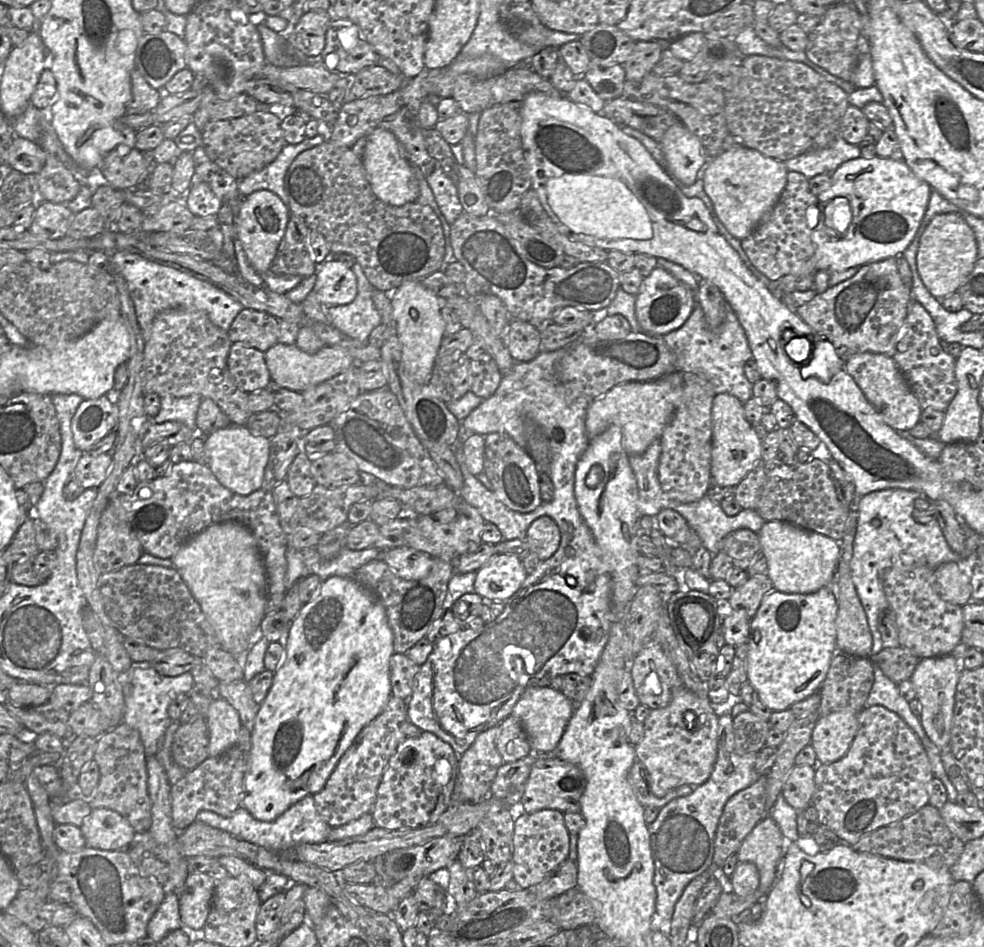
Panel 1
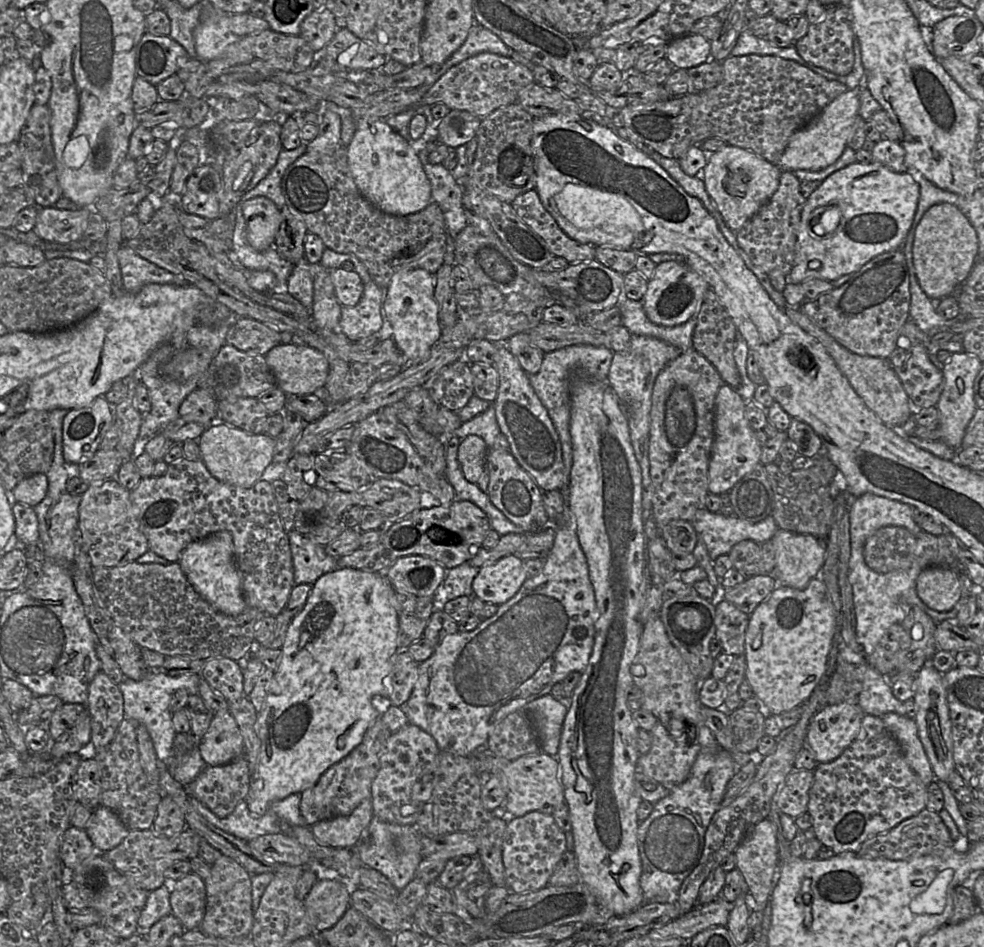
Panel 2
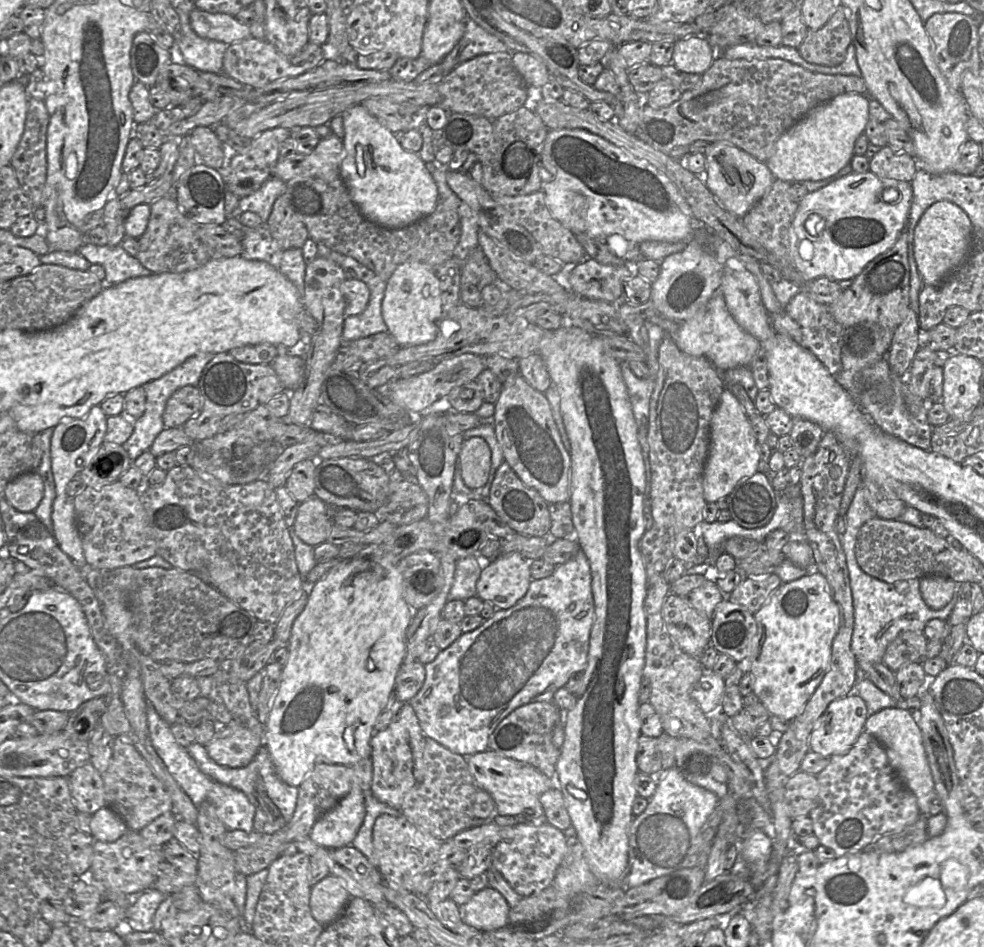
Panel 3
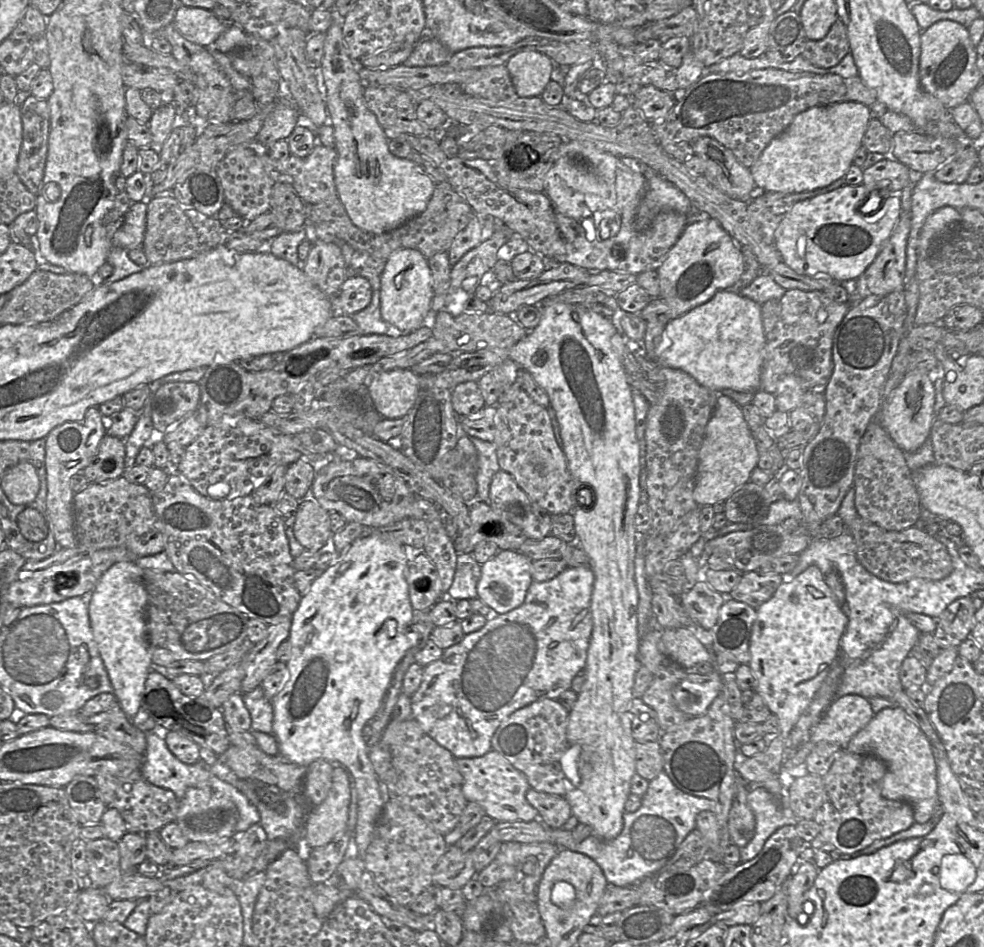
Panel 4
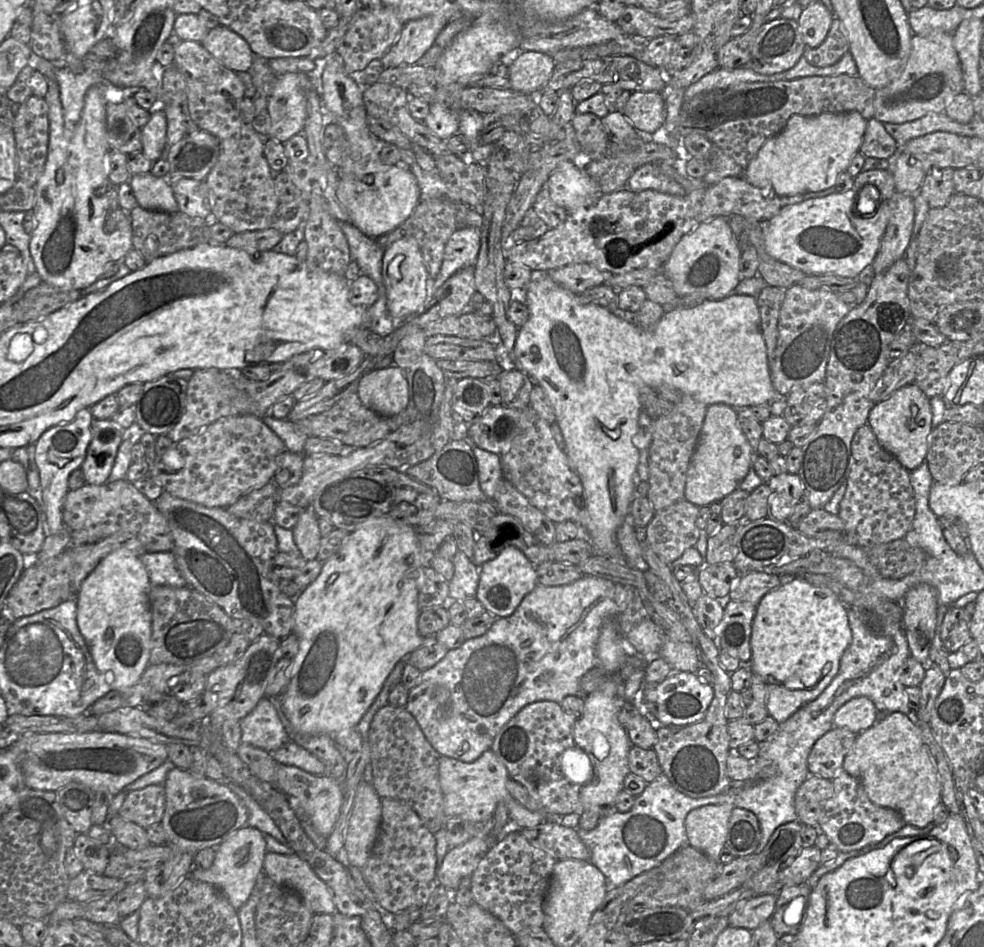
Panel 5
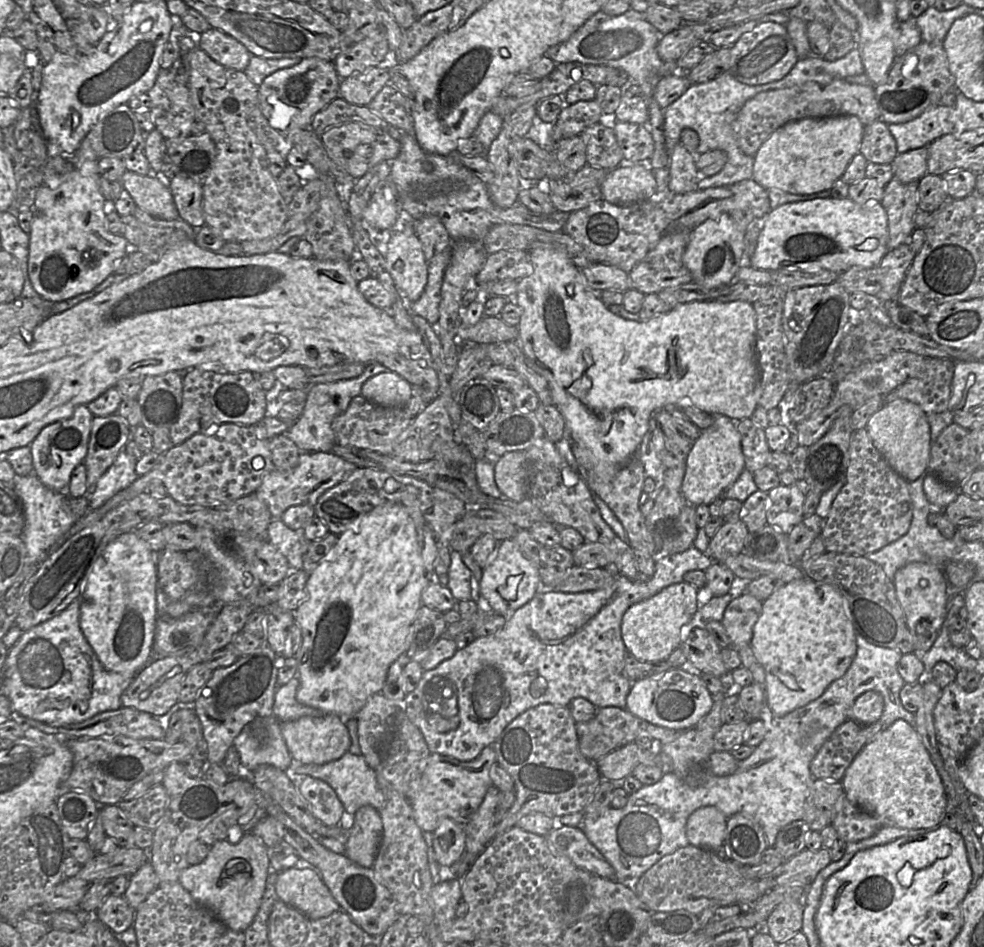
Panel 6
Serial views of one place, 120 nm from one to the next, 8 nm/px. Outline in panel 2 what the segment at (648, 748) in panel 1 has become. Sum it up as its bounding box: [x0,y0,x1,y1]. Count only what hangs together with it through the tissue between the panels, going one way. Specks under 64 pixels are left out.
[638,720,702,785]

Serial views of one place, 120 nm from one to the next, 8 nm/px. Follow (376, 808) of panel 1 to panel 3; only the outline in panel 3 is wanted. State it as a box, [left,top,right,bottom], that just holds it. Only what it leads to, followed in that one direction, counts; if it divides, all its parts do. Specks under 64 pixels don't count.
[371,703,426,809]

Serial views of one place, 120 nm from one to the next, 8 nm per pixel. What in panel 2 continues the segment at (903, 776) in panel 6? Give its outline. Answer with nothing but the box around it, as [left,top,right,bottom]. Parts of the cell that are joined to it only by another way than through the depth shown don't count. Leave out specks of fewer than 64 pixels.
[881,712,935,787]

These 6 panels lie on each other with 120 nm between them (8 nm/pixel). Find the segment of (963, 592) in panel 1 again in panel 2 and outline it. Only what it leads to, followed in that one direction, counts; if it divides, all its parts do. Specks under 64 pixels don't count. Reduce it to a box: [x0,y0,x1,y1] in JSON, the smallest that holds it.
[916,566,961,612]

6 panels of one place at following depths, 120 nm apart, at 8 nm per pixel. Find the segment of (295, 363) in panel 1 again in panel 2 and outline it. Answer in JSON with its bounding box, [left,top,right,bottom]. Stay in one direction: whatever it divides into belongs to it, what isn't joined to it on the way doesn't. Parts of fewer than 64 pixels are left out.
[265,343,329,397]

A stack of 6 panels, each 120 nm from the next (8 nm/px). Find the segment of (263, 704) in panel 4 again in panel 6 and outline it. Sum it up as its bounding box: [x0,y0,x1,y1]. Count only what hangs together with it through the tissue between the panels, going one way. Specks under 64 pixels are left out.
[232,716,293,772]

